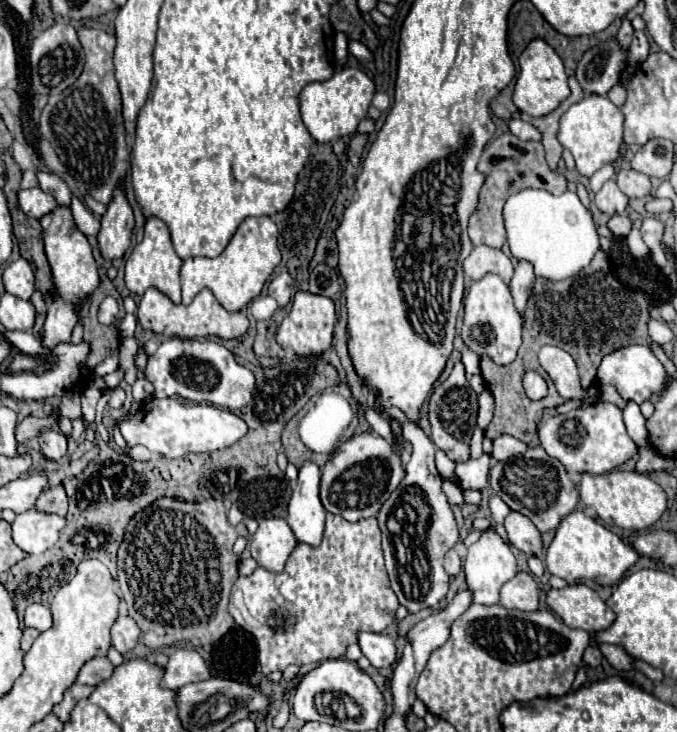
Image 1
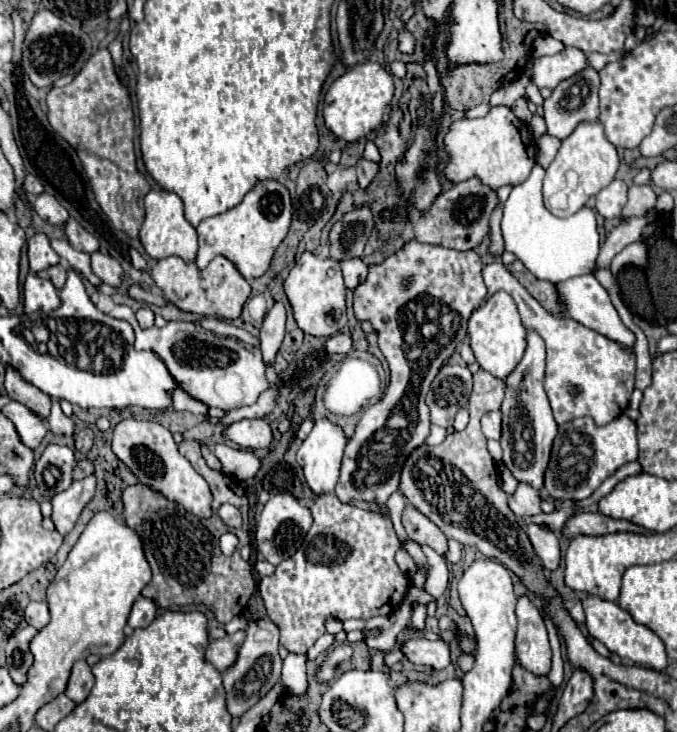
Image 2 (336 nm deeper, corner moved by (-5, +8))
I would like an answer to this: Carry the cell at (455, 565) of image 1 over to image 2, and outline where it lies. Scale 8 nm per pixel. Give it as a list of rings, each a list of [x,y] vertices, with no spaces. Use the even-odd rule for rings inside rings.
[[[406,504],[402,520],[404,520],[404,528],[406,528],[408,536],[414,542],[426,544],[432,550],[436,550],[438,554],[446,554],[446,550],[448,550],[448,538],[420,510],[416,510],[412,504]]]

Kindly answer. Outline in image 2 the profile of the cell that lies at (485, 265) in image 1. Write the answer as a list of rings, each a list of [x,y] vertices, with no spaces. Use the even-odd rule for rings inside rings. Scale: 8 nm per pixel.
[[[500,260],[484,264],[482,276],[488,294],[506,290],[514,298],[524,326],[534,328],[546,342],[548,356],[544,388],[554,412],[554,420],[558,424],[564,424],[580,416],[592,416],[596,424],[604,426],[626,410],[630,394],[634,390],[636,372],[636,360],[632,352],[622,350],[620,344],[584,328],[580,322],[572,318],[556,318],[550,312],[546,312]]]

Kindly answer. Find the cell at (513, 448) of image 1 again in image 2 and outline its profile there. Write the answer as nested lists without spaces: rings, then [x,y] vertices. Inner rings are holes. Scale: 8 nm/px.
[[[488,412],[482,420],[482,432],[486,434],[486,438],[492,440],[500,440],[502,434],[502,412]]]

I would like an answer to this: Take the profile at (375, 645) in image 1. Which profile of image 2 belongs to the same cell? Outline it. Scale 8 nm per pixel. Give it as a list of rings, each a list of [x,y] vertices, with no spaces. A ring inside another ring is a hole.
[[[424,636],[410,638],[402,644],[402,654],[420,666],[432,666],[434,670],[444,670],[450,664],[450,650],[444,640],[426,640]]]

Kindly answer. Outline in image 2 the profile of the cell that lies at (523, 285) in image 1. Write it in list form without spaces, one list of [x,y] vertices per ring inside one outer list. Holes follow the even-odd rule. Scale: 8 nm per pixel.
[[[528,330],[528,346],[520,364],[506,376],[506,398],[502,402],[504,428],[502,428],[502,462],[512,472],[518,482],[530,484],[534,490],[544,488],[544,474],[550,460],[550,450],[558,424],[552,416],[546,392],[544,392],[544,366],[546,366],[546,348],[544,340],[536,330]]]

